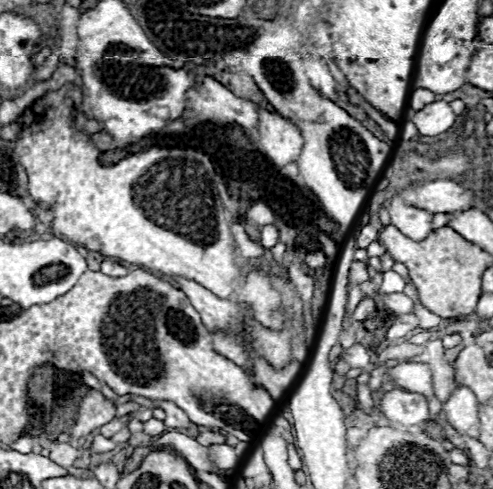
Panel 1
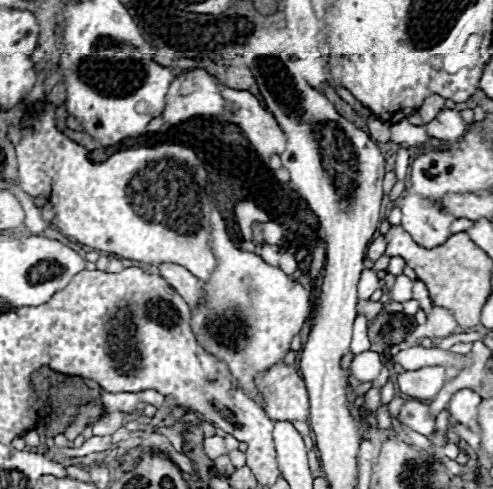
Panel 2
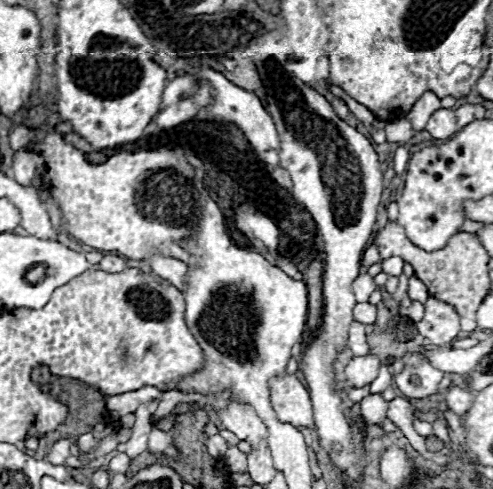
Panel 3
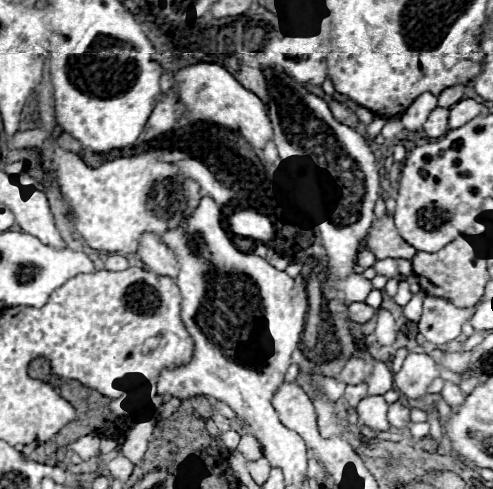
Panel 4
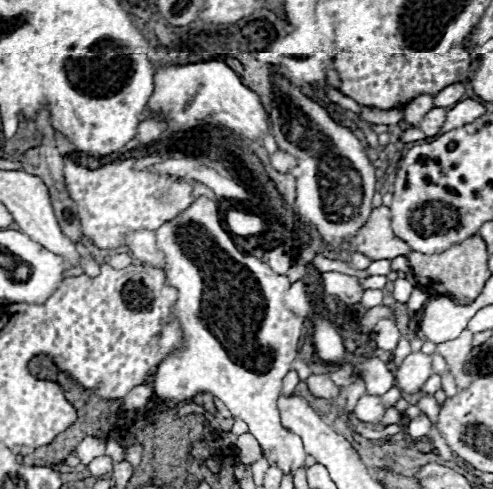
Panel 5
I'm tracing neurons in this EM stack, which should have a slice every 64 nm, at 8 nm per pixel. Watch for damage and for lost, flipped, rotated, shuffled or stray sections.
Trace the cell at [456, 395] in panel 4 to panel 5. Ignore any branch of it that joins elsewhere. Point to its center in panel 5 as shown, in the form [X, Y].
[449, 385]

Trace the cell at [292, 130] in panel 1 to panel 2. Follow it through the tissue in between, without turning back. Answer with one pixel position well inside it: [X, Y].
[262, 129]

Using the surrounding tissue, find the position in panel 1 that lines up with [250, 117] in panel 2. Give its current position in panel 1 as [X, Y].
[260, 122]

